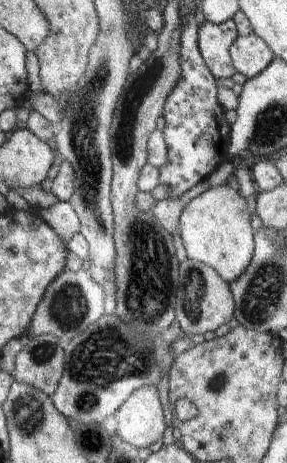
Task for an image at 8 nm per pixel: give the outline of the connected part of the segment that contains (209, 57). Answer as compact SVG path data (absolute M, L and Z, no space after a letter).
M232 19L220 24L205 21L198 27L200 54L216 79L231 78L237 72L229 51L237 36L238 31Z

